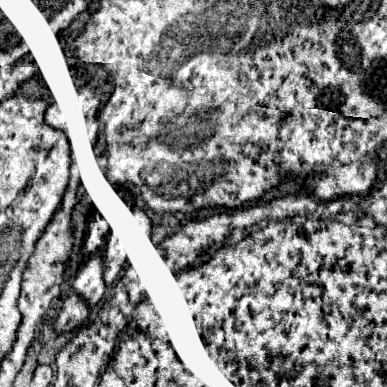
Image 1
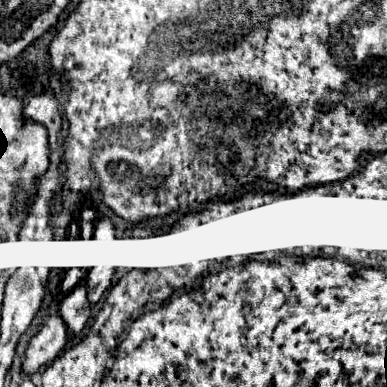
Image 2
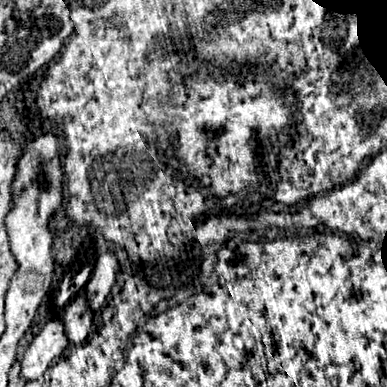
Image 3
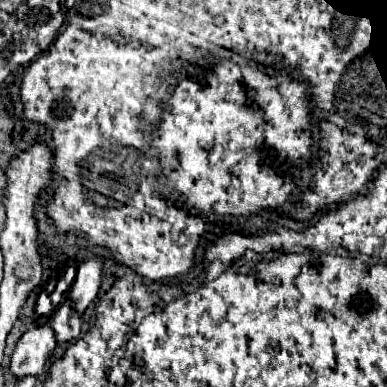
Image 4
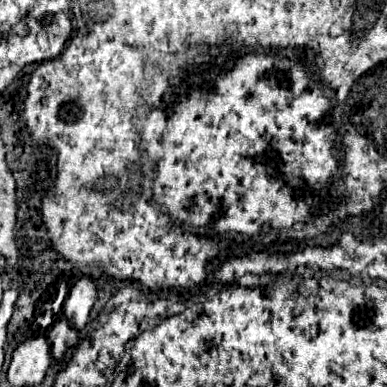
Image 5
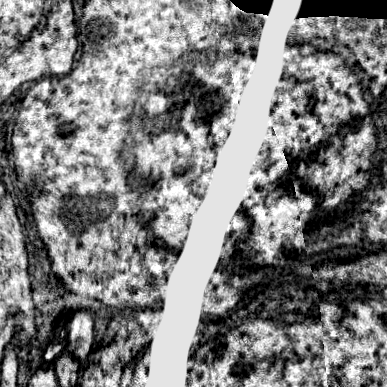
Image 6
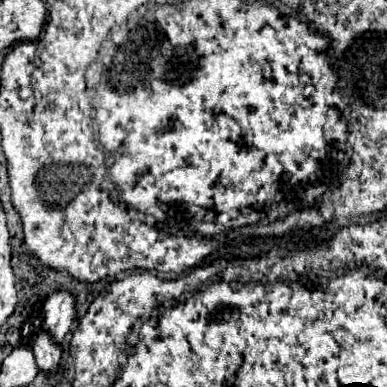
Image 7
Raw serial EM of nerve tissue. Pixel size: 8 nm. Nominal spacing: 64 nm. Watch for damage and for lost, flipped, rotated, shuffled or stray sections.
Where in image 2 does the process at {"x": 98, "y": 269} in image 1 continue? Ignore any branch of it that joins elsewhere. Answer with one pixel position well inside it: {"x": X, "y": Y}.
{"x": 76, "y": 307}

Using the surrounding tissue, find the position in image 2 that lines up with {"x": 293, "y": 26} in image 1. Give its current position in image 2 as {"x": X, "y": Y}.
{"x": 283, "y": 33}

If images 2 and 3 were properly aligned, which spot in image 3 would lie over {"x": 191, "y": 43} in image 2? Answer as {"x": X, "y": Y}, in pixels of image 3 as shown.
{"x": 184, "y": 48}

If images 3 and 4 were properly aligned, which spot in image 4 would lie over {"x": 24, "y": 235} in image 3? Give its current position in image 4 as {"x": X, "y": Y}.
{"x": 17, "y": 226}

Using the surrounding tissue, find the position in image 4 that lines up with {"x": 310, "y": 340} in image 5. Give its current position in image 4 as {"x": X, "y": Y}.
{"x": 310, "y": 328}

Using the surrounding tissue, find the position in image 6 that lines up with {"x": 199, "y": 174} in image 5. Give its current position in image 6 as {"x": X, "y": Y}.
{"x": 199, "y": 191}

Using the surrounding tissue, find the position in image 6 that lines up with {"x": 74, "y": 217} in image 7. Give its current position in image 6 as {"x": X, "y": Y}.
{"x": 89, "y": 251}

